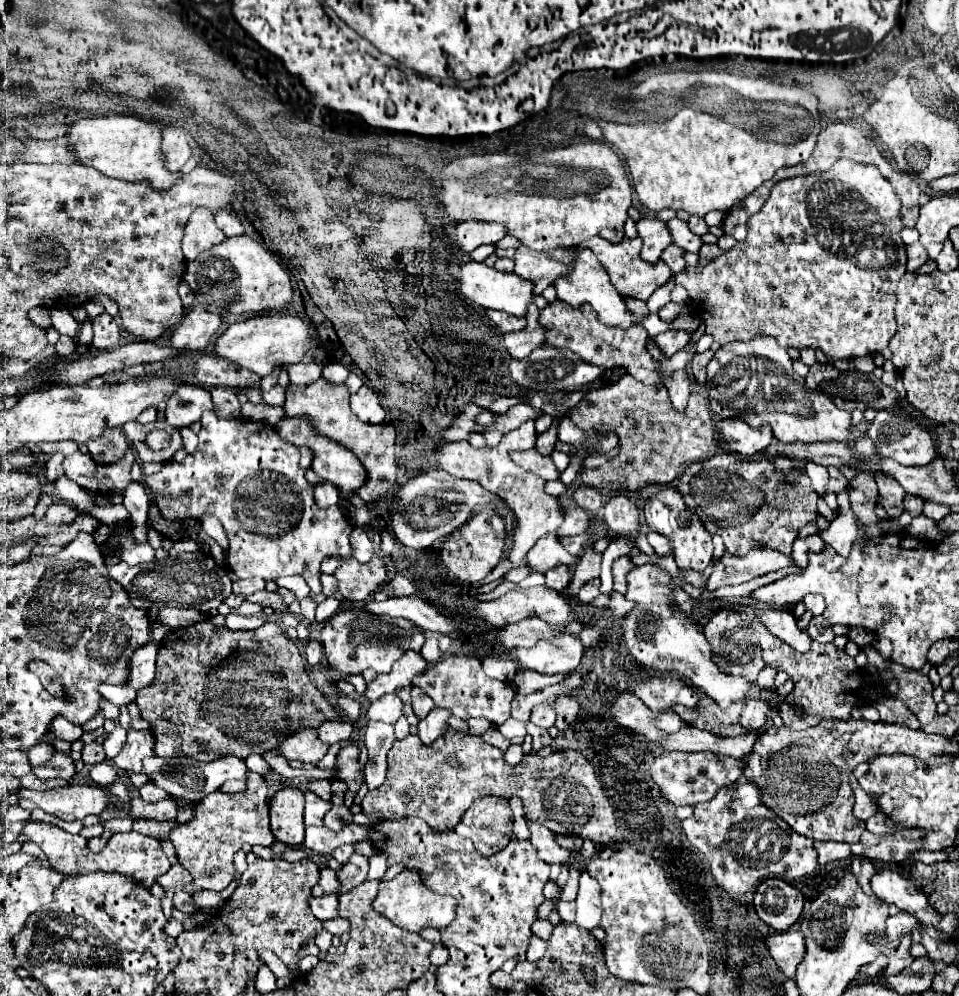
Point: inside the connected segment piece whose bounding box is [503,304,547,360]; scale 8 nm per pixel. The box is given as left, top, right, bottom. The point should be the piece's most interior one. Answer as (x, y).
(520, 344)

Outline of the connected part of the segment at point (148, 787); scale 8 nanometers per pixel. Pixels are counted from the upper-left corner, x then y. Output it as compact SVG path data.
M151 782L145 784L145 786L141 786L139 792L141 792L141 798L143 798L145 802L157 802L157 800L161 800L161 798L167 796L167 794L163 794L159 788L155 788Z

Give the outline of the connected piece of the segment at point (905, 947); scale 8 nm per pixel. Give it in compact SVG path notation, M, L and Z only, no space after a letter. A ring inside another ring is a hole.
M899 912L897 916L889 916L885 936L881 938L868 935L867 940L881 950L889 958L889 964L885 966L885 976L897 976L905 968L911 966L911 932L919 930L919 922L913 916L907 916L907 912Z

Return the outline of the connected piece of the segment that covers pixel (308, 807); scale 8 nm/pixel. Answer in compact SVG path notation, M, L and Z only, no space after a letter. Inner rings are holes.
M305 792L305 826L323 826L323 816L331 808L329 802L321 800L313 792Z

